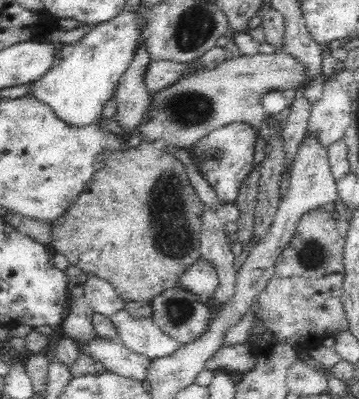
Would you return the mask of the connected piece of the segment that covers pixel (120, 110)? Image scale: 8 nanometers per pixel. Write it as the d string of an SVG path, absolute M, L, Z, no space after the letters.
M142 36L130 61L130 66L119 78L113 97L116 99L114 118L127 130L134 130L146 119L145 113L150 92L144 83L144 72L152 61L146 48L145 38Z

